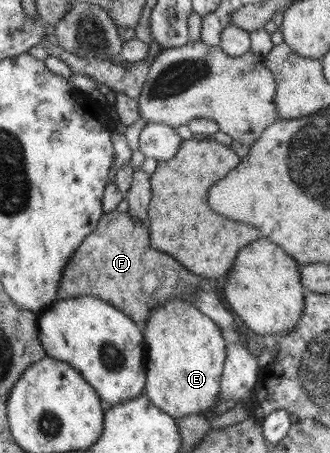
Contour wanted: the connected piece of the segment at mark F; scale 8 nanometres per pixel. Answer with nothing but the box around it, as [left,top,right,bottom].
[57,210,198,329]

